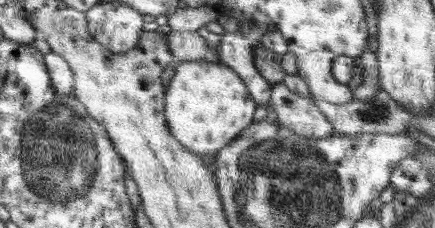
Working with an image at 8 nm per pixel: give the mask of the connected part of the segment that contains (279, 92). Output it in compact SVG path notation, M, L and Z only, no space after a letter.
M283 82L272 85L269 108L277 114L276 122L301 136L325 138L335 132L314 100L291 92Z

